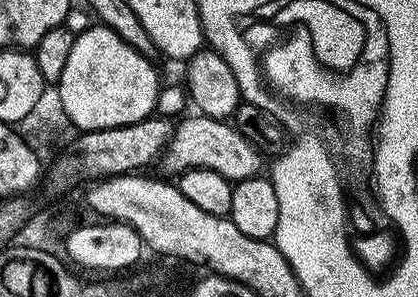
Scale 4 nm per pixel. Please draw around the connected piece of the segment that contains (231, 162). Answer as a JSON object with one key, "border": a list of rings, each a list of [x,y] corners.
{"border":[[[192,113],[189,119],[175,124],[172,139],[162,156],[162,164],[169,171],[169,176],[179,177],[193,167],[201,167],[210,169],[229,181],[257,178],[264,161],[265,156],[261,154],[259,147],[250,142],[231,122],[199,113]]]}

